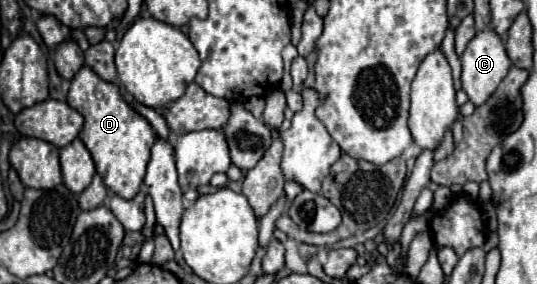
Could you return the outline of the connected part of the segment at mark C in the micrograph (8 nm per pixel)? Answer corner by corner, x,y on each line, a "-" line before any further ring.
493,29
487,31
479,31
473,41
469,41
465,53
461,55
461,63
463,63
463,73
461,73
461,89
467,93
469,101
479,107
483,105
499,87
499,83
503,81
503,77
507,75
511,61
505,53
505,45
503,39
497,37
497,33

